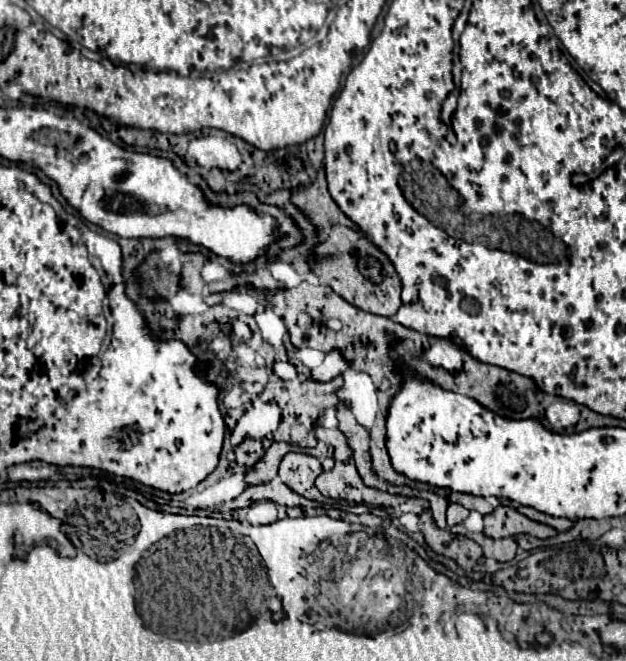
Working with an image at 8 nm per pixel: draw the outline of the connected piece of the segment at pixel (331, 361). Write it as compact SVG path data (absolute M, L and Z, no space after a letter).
M331 350L331 352L327 352L323 364L313 368L311 372L313 372L315 380L333 380L335 376L341 376L349 366L351 366L349 360L339 350Z

